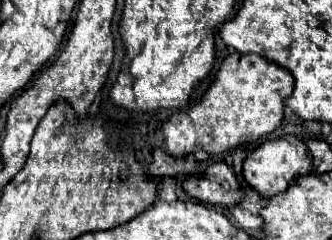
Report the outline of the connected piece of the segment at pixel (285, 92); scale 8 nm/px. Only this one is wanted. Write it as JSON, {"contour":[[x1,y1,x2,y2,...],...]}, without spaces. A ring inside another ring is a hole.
{"contour":[[229,55,203,99,189,111,173,113,165,121,163,137,167,151,175,157,185,157,195,151,219,153,273,133,283,121,285,99,293,93,293,83,293,75,285,67,261,55]]}

